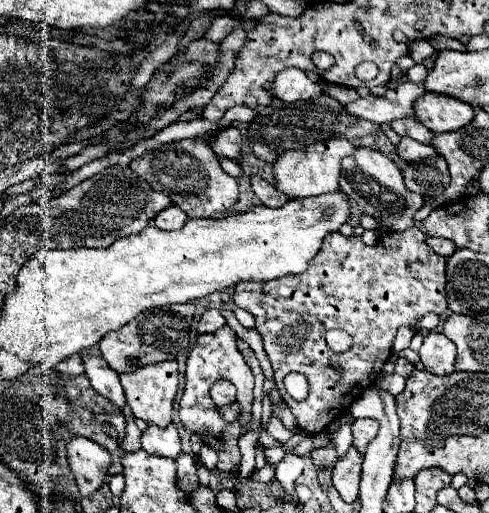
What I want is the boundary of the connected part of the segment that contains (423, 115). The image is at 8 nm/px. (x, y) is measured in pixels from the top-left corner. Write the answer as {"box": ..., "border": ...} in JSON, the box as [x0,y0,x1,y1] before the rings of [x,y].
{"box":[415,94,473,132],"border":[[[423,94],[415,102],[417,118],[431,130],[431,132],[455,132],[471,124],[473,120],[473,106],[461,100],[453,100],[451,96],[437,96],[437,94]]]}

